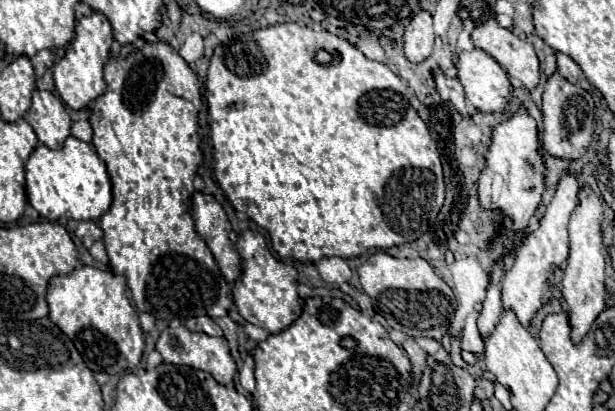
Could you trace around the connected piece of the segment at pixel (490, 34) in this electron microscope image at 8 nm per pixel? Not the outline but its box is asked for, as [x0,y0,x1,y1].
[472,20,539,90]

